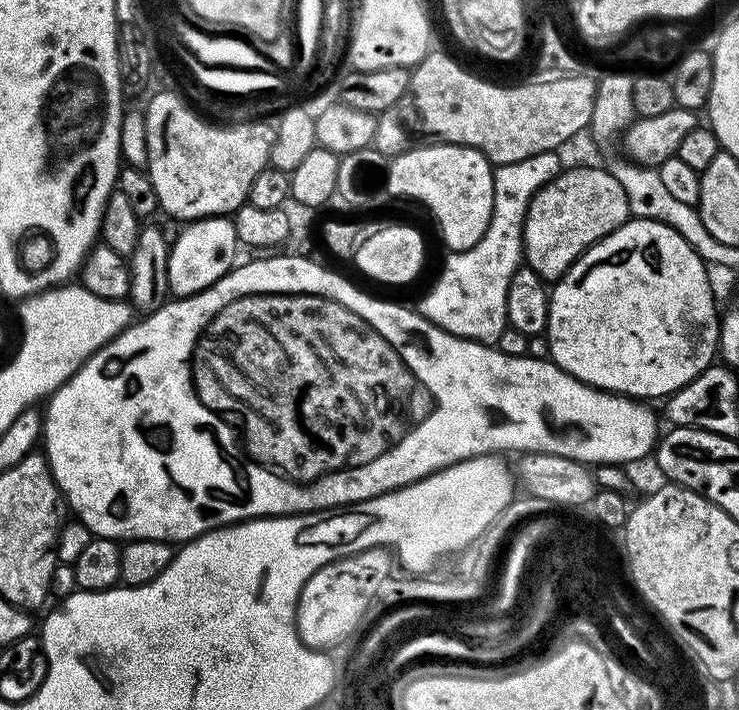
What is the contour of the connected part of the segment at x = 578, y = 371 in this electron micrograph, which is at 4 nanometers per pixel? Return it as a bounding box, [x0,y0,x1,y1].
[546,218,721,398]

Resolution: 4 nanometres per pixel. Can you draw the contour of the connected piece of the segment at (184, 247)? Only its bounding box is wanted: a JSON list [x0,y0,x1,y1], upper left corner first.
[167,217,240,298]

